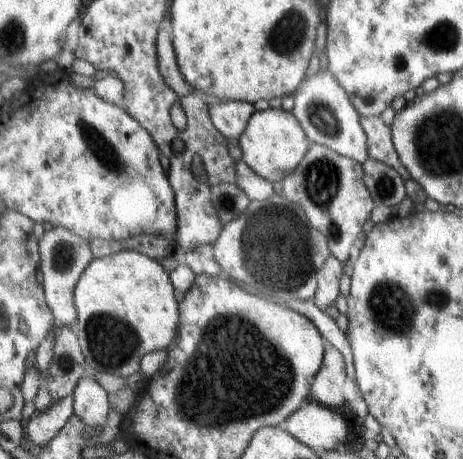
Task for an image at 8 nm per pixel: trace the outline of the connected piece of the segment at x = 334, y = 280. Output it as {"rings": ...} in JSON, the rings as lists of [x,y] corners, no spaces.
{"rings":[[[332,254],[324,261],[324,266],[318,269],[317,289],[312,301],[321,311],[335,305],[336,298],[341,294],[340,277],[347,270],[348,267]]]}

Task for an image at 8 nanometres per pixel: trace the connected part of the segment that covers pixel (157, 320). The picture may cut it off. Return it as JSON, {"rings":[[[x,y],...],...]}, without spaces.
{"rings":[[[122,251],[94,258],[79,278],[73,293],[77,310],[75,332],[91,372],[109,372],[126,378],[136,375],[140,373],[140,360],[144,354],[168,349],[177,335],[179,302],[174,297],[174,285],[162,265],[145,254]]]}

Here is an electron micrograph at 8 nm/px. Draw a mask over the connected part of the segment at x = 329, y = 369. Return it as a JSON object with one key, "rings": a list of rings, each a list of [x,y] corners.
{"rings":[[[323,340],[323,361],[311,384],[310,399],[336,410],[344,404],[342,385],[347,377],[344,357],[328,340]]]}

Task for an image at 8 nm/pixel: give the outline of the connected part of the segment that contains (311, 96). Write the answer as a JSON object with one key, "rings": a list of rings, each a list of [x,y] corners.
{"rings":[[[320,69],[313,76],[305,77],[293,94],[291,113],[304,129],[310,142],[316,143],[362,164],[369,156],[367,138],[361,127],[360,115],[346,91],[337,83],[328,69]]]}

